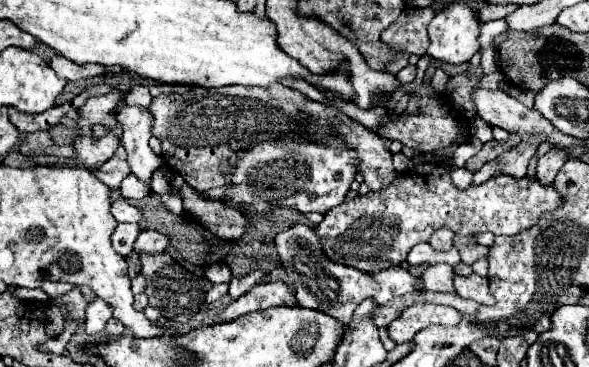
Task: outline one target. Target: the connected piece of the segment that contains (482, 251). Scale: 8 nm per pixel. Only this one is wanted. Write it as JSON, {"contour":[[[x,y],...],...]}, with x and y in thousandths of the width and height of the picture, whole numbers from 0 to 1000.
{"contour":[[[774,638],[767,649],[767,659],[778,676],[784,714],[791,714],[791,719],[805,719],[812,703],[825,703],[829,698],[829,676],[818,670],[818,665],[812,665],[801,643],[781,643],[781,638]]]}

